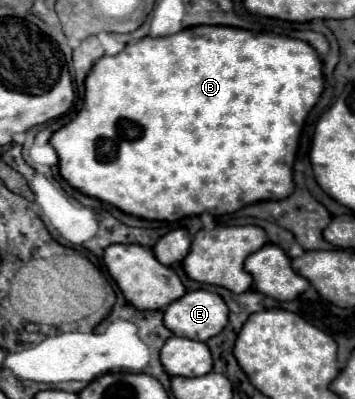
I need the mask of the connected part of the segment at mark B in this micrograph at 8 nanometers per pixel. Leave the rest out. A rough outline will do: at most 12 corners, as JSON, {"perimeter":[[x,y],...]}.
{"perimeter":[[146,36],[86,76],[60,176],[146,220],[294,190],[302,40]]}

